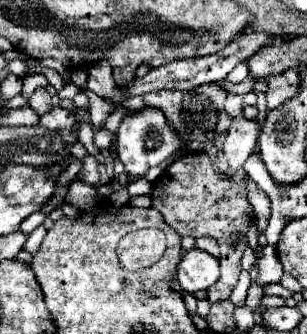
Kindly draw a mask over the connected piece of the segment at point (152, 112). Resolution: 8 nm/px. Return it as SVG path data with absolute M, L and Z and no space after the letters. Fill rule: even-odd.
M145 107L135 115L125 117L117 131L119 161L125 165L125 173L131 177L145 175L151 167L161 165L165 159L169 159L177 149L179 149L179 137L167 125L165 115L153 107Z

